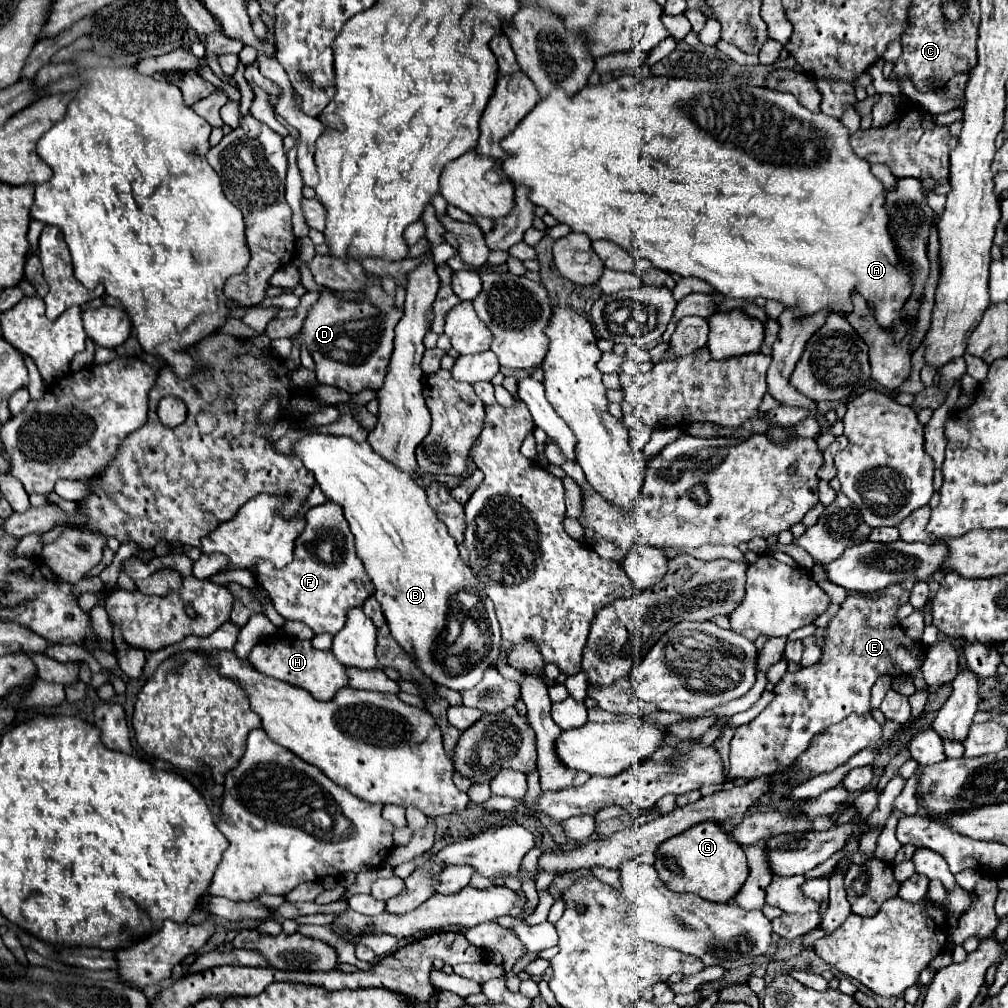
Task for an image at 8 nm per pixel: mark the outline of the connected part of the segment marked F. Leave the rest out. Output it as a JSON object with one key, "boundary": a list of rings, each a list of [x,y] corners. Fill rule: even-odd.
{"boundary":[[[328,501],[306,513],[306,529],[296,541],[293,561],[290,564],[276,571],[276,567],[272,567],[270,561],[260,559],[254,565],[252,573],[256,575],[258,585],[268,593],[276,611],[284,619],[302,621],[310,629],[314,629],[314,633],[336,635],[342,629],[342,625],[346,623],[346,613],[354,607],[362,607],[362,603],[374,593],[374,585],[370,583],[370,577],[366,575],[364,563],[358,557],[352,541],[354,541],[354,537],[342,515],[342,509],[336,503]],[[334,533],[338,535],[340,553],[342,553],[342,545],[344,545],[344,561],[326,565],[324,561],[318,559],[316,545],[320,541],[320,535],[322,535],[322,539],[326,539]]]}

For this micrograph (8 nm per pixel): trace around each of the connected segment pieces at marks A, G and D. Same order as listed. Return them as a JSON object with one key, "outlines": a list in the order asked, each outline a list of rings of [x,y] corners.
{"outlines":[[[[620,75],[608,83],[598,83],[598,85],[586,85],[578,95],[566,95],[564,91],[552,91],[548,97],[540,99],[538,105],[518,123],[516,131],[512,131],[504,141],[502,141],[502,149],[508,153],[504,159],[500,159],[500,167],[498,169],[492,169],[486,173],[486,179],[490,183],[502,183],[504,179],[508,179],[512,185],[524,185],[528,187],[528,199],[534,203],[534,205],[542,205],[546,207],[546,211],[558,219],[558,223],[566,223],[570,225],[572,231],[578,231],[578,233],[586,233],[590,237],[590,241],[598,241],[598,239],[606,239],[606,241],[612,241],[614,245],[626,249],[634,259],[648,259],[652,261],[654,267],[662,269],[662,271],[668,271],[668,273],[678,273],[682,277],[698,277],[698,279],[704,279],[708,281],[718,293],[726,295],[726,297],[734,297],[734,299],[756,299],[756,297],[766,297],[766,299],[778,299],[784,303],[784,307],[796,307],[796,315],[798,317],[804,317],[804,315],[812,315],[824,307],[830,307],[832,311],[840,311],[840,313],[846,313],[852,309],[852,303],[850,303],[850,293],[856,289],[876,311],[876,319],[882,327],[886,329],[894,329],[896,333],[896,339],[902,339],[904,333],[906,333],[906,327],[904,323],[900,321],[900,311],[906,303],[906,299],[910,297],[910,291],[912,291],[912,283],[910,283],[910,277],[904,275],[902,269],[898,269],[898,255],[896,255],[896,247],[892,243],[892,237],[888,233],[888,213],[884,209],[884,187],[882,183],[870,173],[870,165],[860,159],[850,143],[848,143],[848,129],[834,117],[828,117],[824,113],[810,113],[806,111],[796,99],[794,95],[786,95],[786,93],[780,93],[780,91],[772,91],[772,89],[766,89],[766,87],[752,87],[752,85],[736,85],[736,83],[712,83],[712,81],[692,81],[692,79],[674,79],[674,77],[646,77],[646,79],[638,79],[634,75]]],[[[696,823],[690,831],[662,843],[656,851],[654,867],[668,889],[676,893],[694,893],[716,903],[730,901],[748,875],[744,847],[738,845],[724,827],[718,827],[718,823]]],[[[372,275],[364,293],[366,299],[356,303],[342,301],[334,297],[332,291],[324,291],[308,311],[300,333],[292,337],[292,341],[298,347],[306,347],[316,361],[318,381],[338,387],[350,395],[364,389],[378,391],[382,387],[388,359],[392,355],[394,327],[402,317],[402,309],[396,309],[394,299],[382,291],[380,277]]]]}

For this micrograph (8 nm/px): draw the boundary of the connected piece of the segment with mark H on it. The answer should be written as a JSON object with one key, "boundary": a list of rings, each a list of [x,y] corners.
{"boundary":[[[272,641],[272,643],[258,643],[250,651],[250,663],[256,671],[274,677],[278,681],[286,681],[294,687],[306,689],[318,701],[330,701],[340,689],[348,687],[346,667],[336,661],[332,651],[318,651],[312,647],[310,641]]]}

